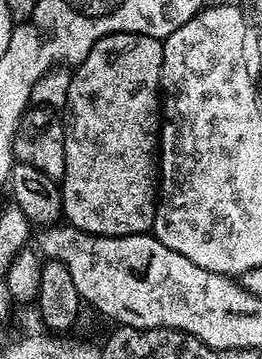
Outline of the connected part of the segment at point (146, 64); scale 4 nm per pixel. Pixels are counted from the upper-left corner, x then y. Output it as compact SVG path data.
M112 33L108 37L102 38L85 55L84 60L79 65L75 66L74 72L71 74L71 81L69 83L68 101L66 106L66 113L68 113L68 121L64 125L64 150L66 151L66 167L64 168L64 175L62 178L62 196L64 199L64 212L62 214L63 220L74 228L80 229L82 232L92 233L96 237L120 237L120 236L138 236L140 234L147 234L152 227L152 220L156 218L156 202L158 200L158 138L160 135L160 122L162 120L162 94L160 91L160 72L162 71L162 55L164 54L164 46L161 38L147 37L141 33Z

